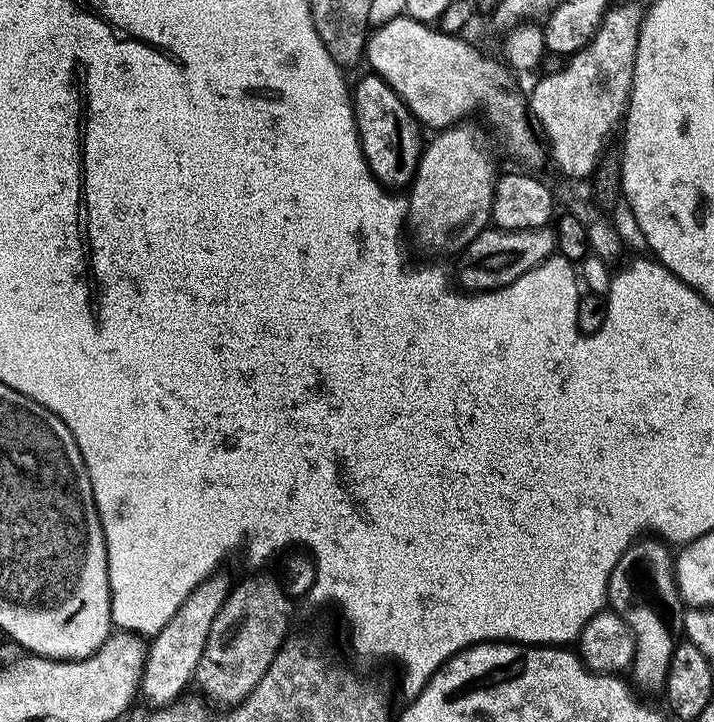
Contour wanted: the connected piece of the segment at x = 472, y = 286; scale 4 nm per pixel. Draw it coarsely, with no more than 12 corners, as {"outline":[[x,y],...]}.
{"outline":[[555,227],[483,228],[459,253],[468,294],[492,294],[557,255]]}

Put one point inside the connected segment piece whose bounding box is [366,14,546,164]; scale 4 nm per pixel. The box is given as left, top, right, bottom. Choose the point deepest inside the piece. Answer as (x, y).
(442, 79)

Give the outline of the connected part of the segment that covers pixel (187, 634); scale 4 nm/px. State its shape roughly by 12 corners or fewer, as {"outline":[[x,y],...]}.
{"outline":[[201,582],[151,637],[140,679],[149,705],[193,683],[230,583]]}

